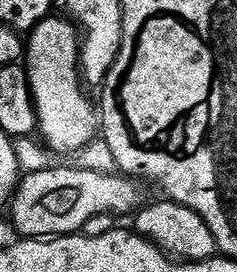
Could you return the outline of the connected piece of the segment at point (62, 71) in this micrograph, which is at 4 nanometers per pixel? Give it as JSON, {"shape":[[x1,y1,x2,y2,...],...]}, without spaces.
{"shape":[[50,16,33,27,27,38,27,69,33,103,37,106,40,137,45,137,46,147,56,155,69,156,89,146,98,137,99,110,81,91,78,27,61,18]]}

